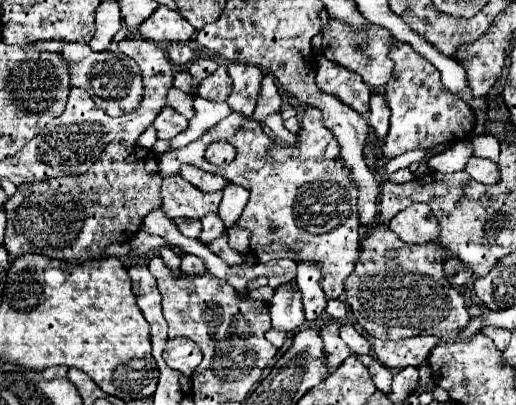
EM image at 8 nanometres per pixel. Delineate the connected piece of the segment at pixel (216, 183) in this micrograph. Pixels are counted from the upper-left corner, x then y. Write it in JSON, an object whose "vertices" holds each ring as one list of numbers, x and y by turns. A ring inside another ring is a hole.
{"vertices":[[185,165,181,169,181,177,185,181,189,181,191,185,195,185,199,191,205,191,205,193,213,193,213,191,219,191,219,189,225,189,225,185,229,183,227,179,219,177,219,175,213,175,213,173,207,173,207,171,201,171,193,165]]}

